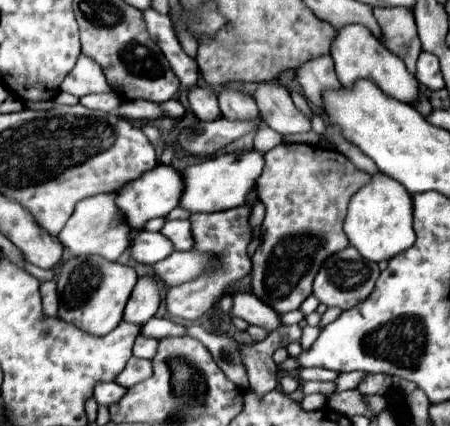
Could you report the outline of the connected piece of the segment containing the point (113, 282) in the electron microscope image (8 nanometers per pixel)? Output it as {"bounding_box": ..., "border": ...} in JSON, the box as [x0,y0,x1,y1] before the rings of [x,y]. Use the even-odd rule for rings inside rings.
{"bounding_box":[57,256,137,336],"border":[[[99,256],[69,258],[61,266],[61,274],[57,280],[59,318],[93,336],[105,336],[121,322],[123,308],[129,300],[135,282],[137,282],[137,274],[131,266],[107,262]]]}

